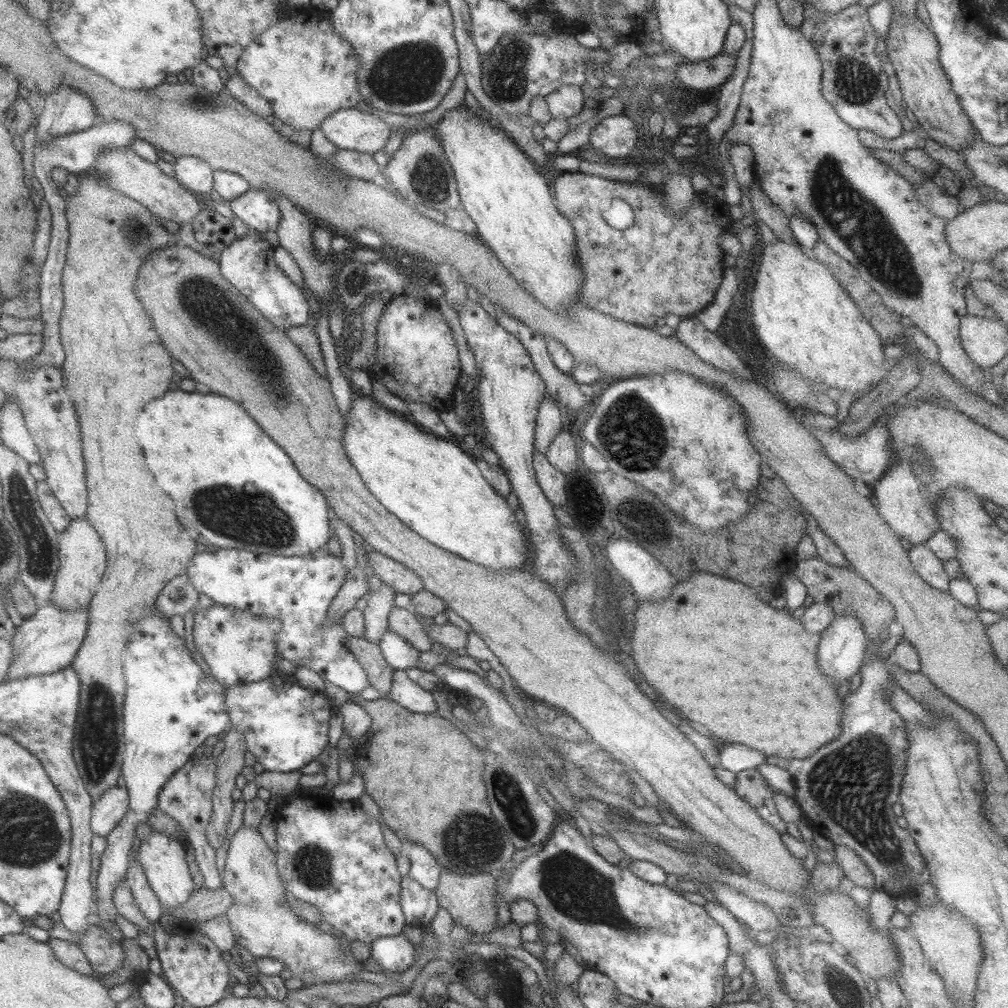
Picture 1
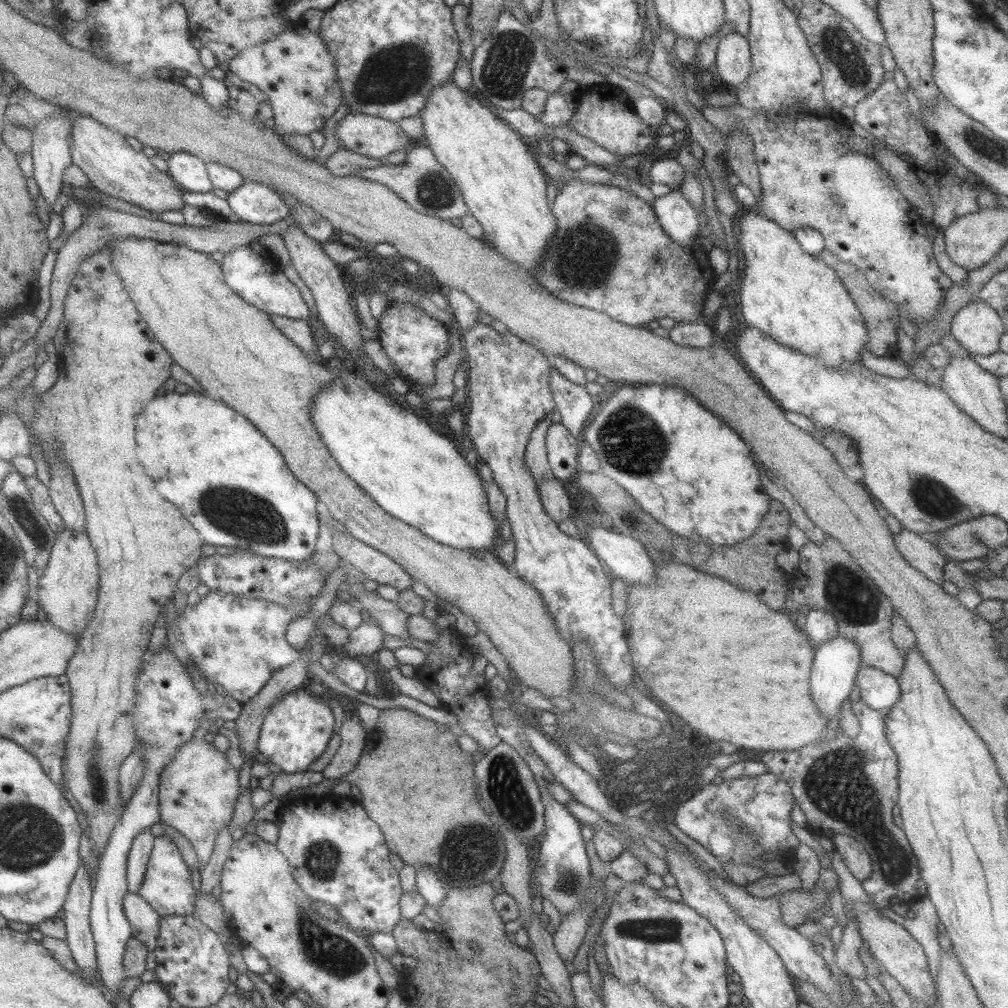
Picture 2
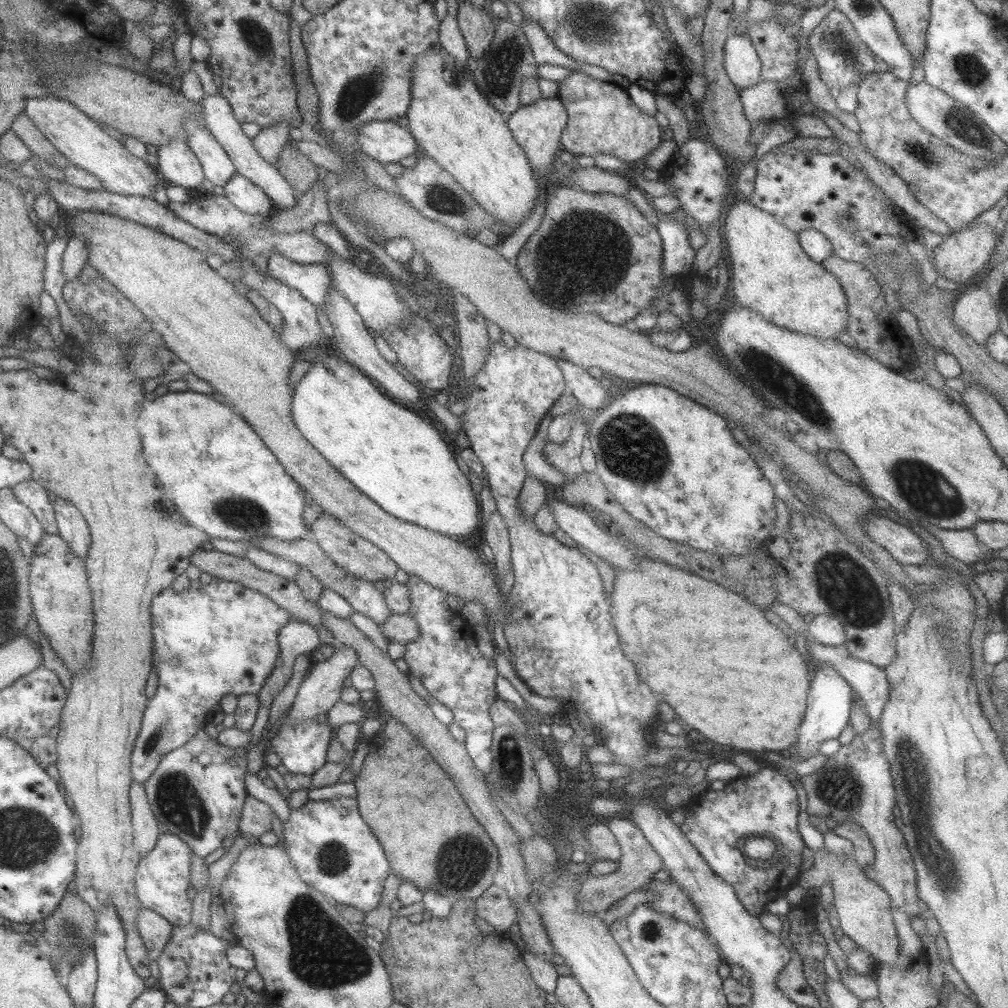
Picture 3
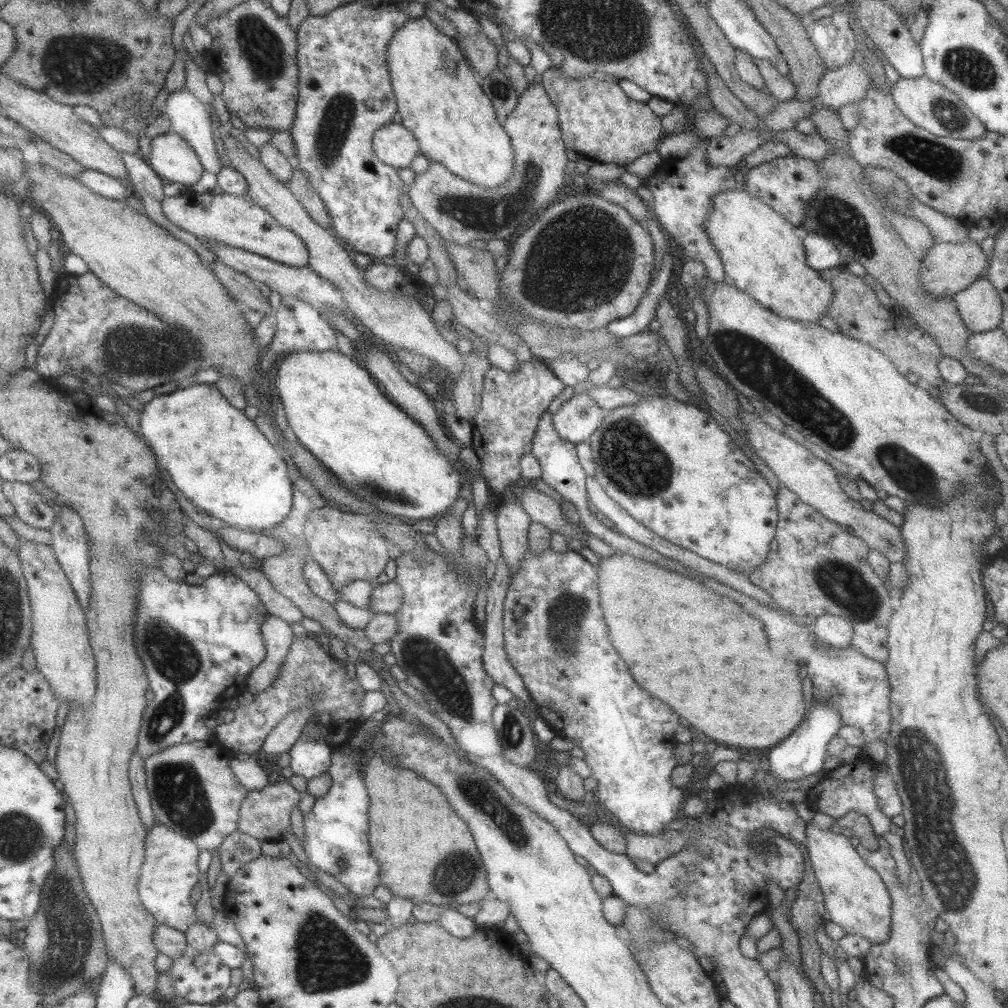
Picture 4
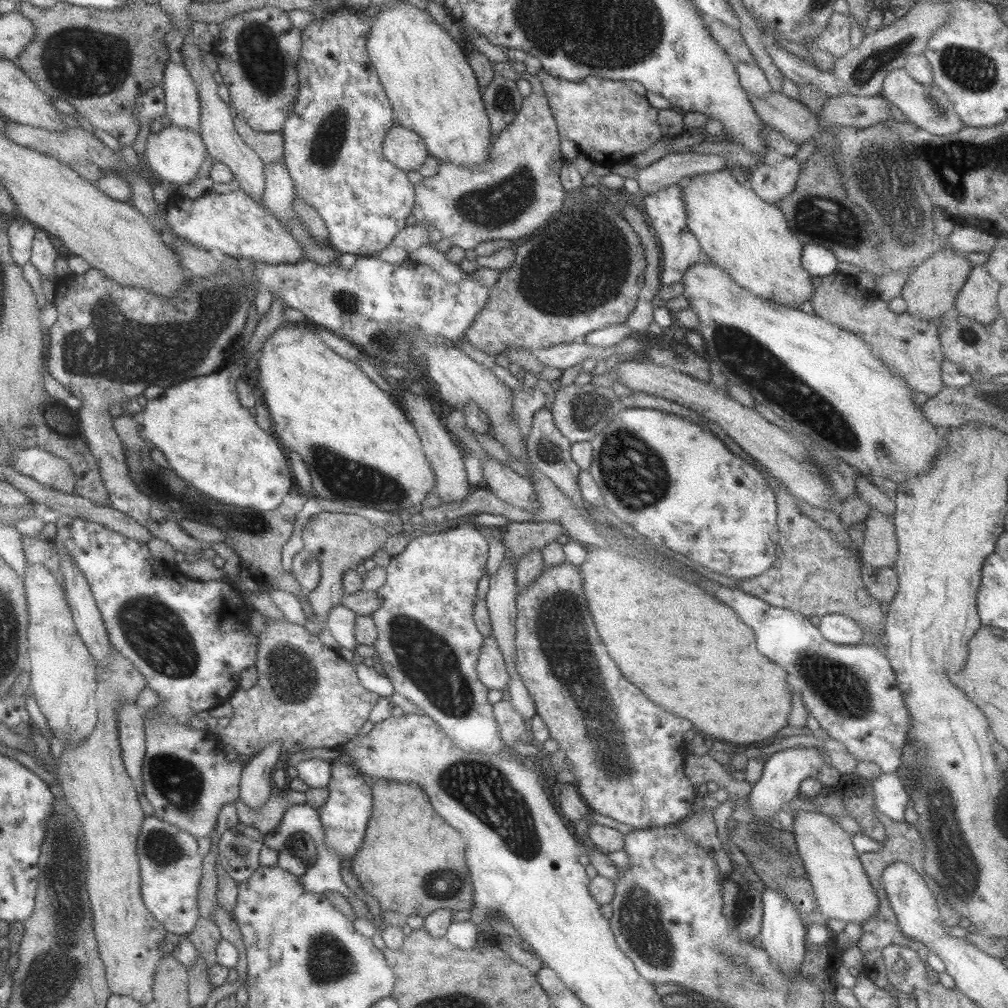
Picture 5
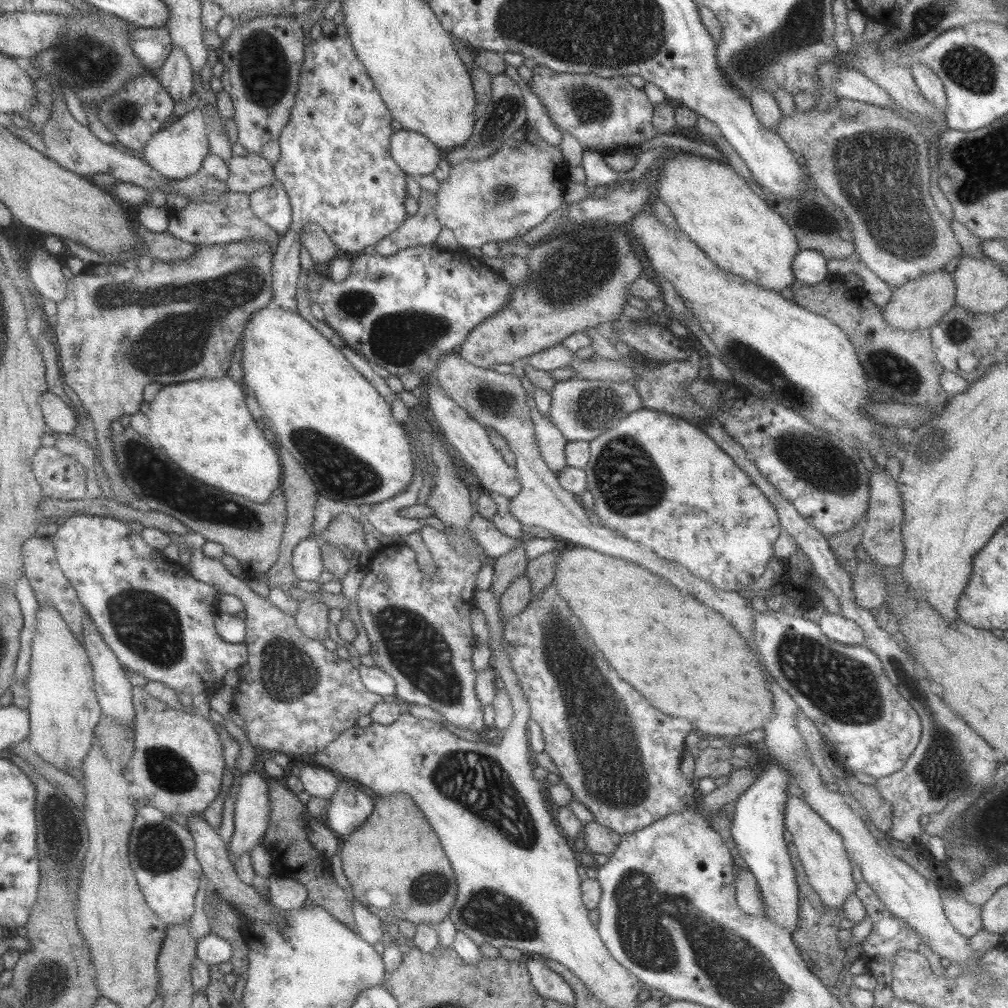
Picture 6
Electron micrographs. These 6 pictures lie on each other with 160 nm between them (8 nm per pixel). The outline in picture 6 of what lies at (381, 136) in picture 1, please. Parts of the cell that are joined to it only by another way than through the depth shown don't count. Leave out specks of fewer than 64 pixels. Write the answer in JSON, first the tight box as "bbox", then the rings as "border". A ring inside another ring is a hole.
{"bbox":[389,129,445,179],"border":[[[404,129],[391,134],[389,152],[397,167],[406,176],[416,179],[432,175],[439,160],[445,155],[425,136]]]}

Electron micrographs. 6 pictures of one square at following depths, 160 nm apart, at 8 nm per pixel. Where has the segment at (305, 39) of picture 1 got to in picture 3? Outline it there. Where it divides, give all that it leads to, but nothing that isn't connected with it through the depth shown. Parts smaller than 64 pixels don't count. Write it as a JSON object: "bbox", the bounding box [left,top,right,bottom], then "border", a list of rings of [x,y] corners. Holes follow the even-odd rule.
{"bbox":[252,120,293,166],"border":[[[281,120],[281,123],[261,129],[252,139],[255,151],[269,165],[275,166],[277,164],[279,153],[290,140],[289,128],[293,127]]]}

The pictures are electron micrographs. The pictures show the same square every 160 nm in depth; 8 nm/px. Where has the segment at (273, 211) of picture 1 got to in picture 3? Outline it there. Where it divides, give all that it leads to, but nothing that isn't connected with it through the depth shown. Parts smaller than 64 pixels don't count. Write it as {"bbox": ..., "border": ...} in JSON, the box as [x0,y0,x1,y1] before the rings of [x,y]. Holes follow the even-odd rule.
{"bbox":[222,174,273,215],"border":[[[233,174],[222,189],[224,197],[240,211],[256,215],[270,215],[270,210],[273,212],[270,198],[241,174]]]}

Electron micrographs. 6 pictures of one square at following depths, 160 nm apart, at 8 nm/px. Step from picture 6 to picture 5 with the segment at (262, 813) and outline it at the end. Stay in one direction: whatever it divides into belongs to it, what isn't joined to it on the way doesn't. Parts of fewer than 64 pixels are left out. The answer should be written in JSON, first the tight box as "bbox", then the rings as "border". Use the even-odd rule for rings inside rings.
{"bbox":[238,742,283,808],"border":[[[272,742],[261,749],[261,752],[250,757],[242,766],[238,784],[238,800],[248,808],[259,808],[272,793],[272,772],[274,764],[283,754],[278,742]]]}

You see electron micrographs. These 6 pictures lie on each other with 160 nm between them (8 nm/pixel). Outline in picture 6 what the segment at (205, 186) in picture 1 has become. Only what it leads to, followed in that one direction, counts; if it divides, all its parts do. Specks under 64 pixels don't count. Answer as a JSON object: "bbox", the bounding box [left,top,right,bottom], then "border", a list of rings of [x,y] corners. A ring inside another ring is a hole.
{"bbox":[139,107,209,180],"border":[[[196,107],[186,114],[173,117],[173,123],[154,133],[139,155],[150,168],[159,172],[159,175],[171,178],[171,180],[181,180],[199,170],[207,153],[209,153],[209,148],[205,119]]]}

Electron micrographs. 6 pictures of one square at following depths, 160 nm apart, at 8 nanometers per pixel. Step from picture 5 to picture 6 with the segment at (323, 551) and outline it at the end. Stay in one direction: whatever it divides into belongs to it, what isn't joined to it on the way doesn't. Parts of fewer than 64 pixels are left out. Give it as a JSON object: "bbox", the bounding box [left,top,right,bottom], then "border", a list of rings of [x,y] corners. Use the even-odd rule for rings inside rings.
{"bbox":[293,513,367,644],"border":[[[339,513],[322,532],[311,533],[311,538],[319,543],[325,541],[339,549],[347,546],[353,553],[367,555],[367,546],[363,540],[363,526],[353,513]],[[317,593],[301,602],[293,618],[303,636],[321,644],[328,638],[328,610],[321,600],[317,600]]]}

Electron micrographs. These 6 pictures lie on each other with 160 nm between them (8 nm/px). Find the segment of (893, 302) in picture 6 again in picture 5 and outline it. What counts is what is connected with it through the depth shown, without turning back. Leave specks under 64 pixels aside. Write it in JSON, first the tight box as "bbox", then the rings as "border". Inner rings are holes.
{"bbox":[900,250,971,321],"border":[[[942,250],[924,260],[917,268],[908,274],[901,288],[900,296],[905,301],[906,313],[919,320],[933,321],[934,318],[945,316],[954,310],[955,296],[965,282],[971,264],[962,253],[953,250]]]}

